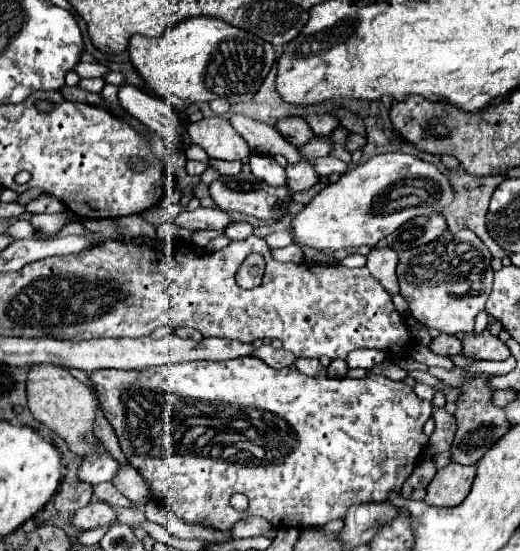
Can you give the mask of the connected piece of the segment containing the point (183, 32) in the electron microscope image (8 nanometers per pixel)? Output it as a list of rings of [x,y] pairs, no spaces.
[[[191,17],[169,27],[159,39],[133,35],[129,59],[147,89],[161,97],[175,95],[191,103],[209,103],[219,97],[241,103],[257,93],[277,55],[267,41],[253,33],[215,17]]]

